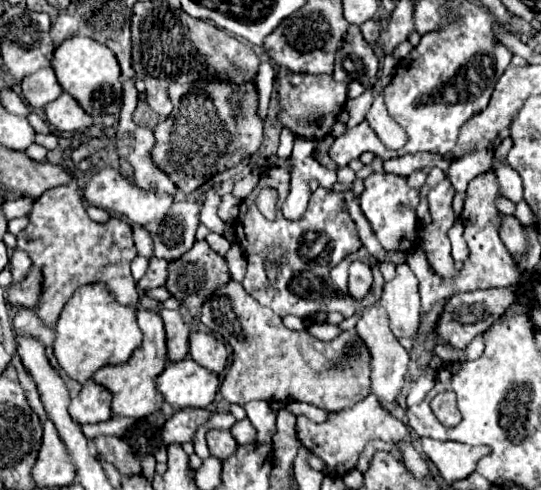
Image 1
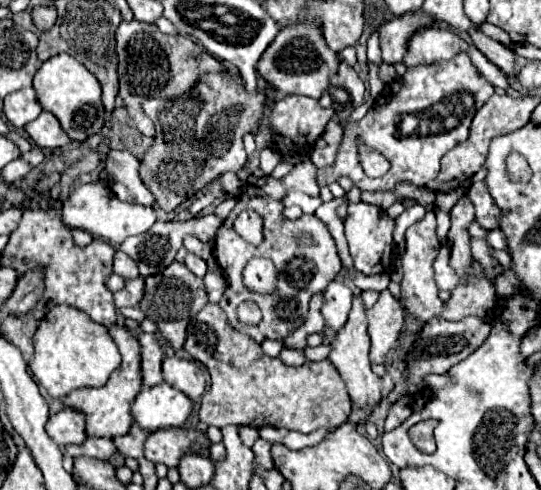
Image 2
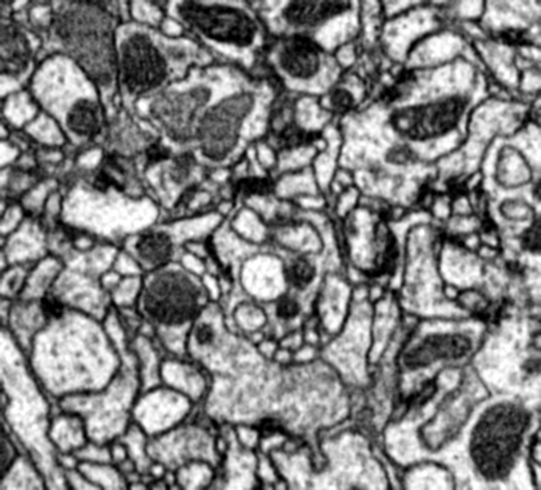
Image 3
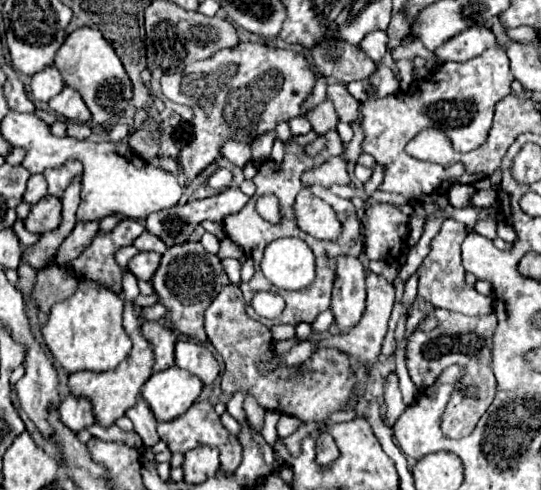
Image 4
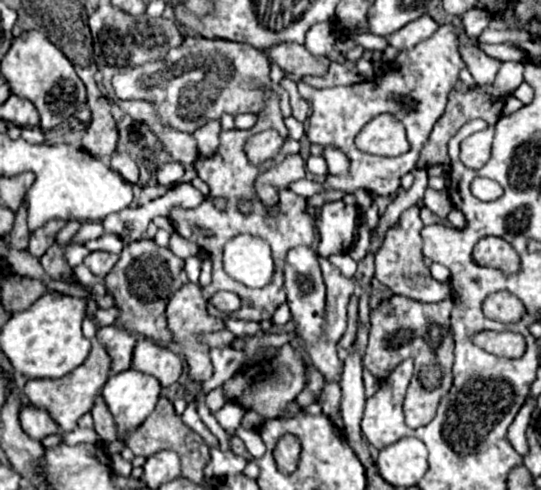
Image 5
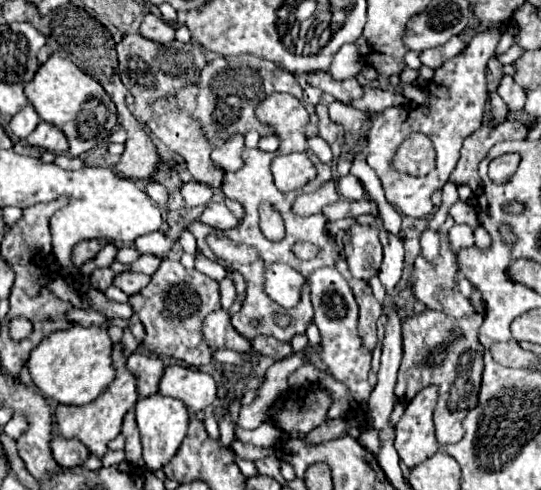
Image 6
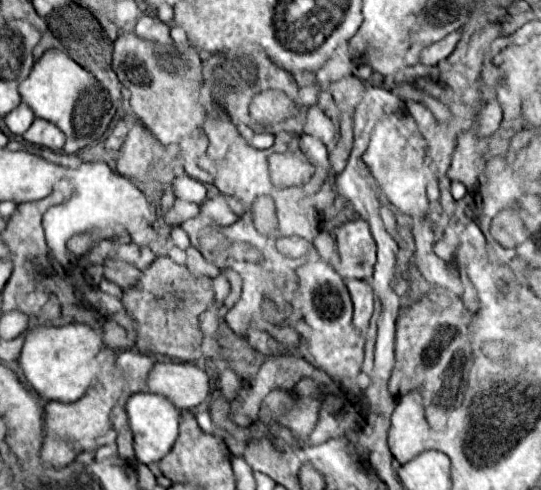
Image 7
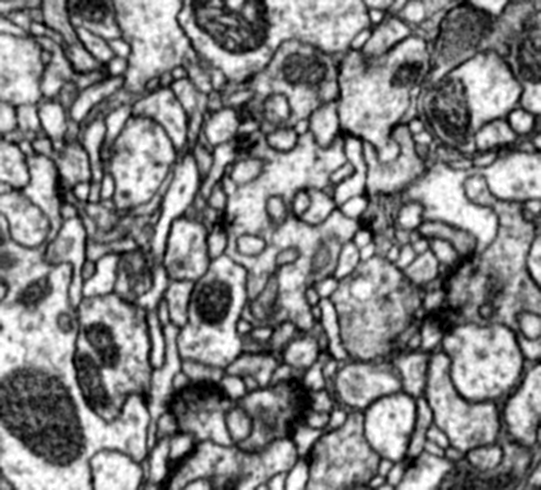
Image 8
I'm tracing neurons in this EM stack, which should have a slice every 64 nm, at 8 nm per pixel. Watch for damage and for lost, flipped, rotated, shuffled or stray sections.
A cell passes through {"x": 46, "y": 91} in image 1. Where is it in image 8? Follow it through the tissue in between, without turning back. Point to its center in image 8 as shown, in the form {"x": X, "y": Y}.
{"x": 521, "y": 123}

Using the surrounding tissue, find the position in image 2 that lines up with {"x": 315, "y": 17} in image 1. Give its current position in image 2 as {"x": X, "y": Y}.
{"x": 302, "y": 43}

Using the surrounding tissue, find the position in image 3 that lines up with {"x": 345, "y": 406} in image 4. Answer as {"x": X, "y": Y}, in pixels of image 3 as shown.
{"x": 333, "y": 418}

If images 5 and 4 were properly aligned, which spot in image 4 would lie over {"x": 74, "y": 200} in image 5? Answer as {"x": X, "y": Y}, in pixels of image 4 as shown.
{"x": 121, "y": 196}

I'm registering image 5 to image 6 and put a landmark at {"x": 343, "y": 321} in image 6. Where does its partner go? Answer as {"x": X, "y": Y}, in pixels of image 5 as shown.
{"x": 312, "y": 300}

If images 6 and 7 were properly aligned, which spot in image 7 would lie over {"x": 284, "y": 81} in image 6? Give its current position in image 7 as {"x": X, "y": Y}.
{"x": 280, "y": 78}

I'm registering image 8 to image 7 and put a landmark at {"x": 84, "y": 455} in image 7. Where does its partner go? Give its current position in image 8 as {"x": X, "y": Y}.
{"x": 456, "y": 455}

